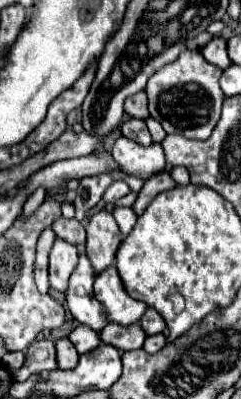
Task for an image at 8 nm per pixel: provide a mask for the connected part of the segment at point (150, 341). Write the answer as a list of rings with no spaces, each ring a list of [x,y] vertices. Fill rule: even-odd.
[[[157,334],[157,336],[147,336],[145,338],[143,350],[145,352],[159,352],[163,346],[165,346],[165,336],[163,334]]]

